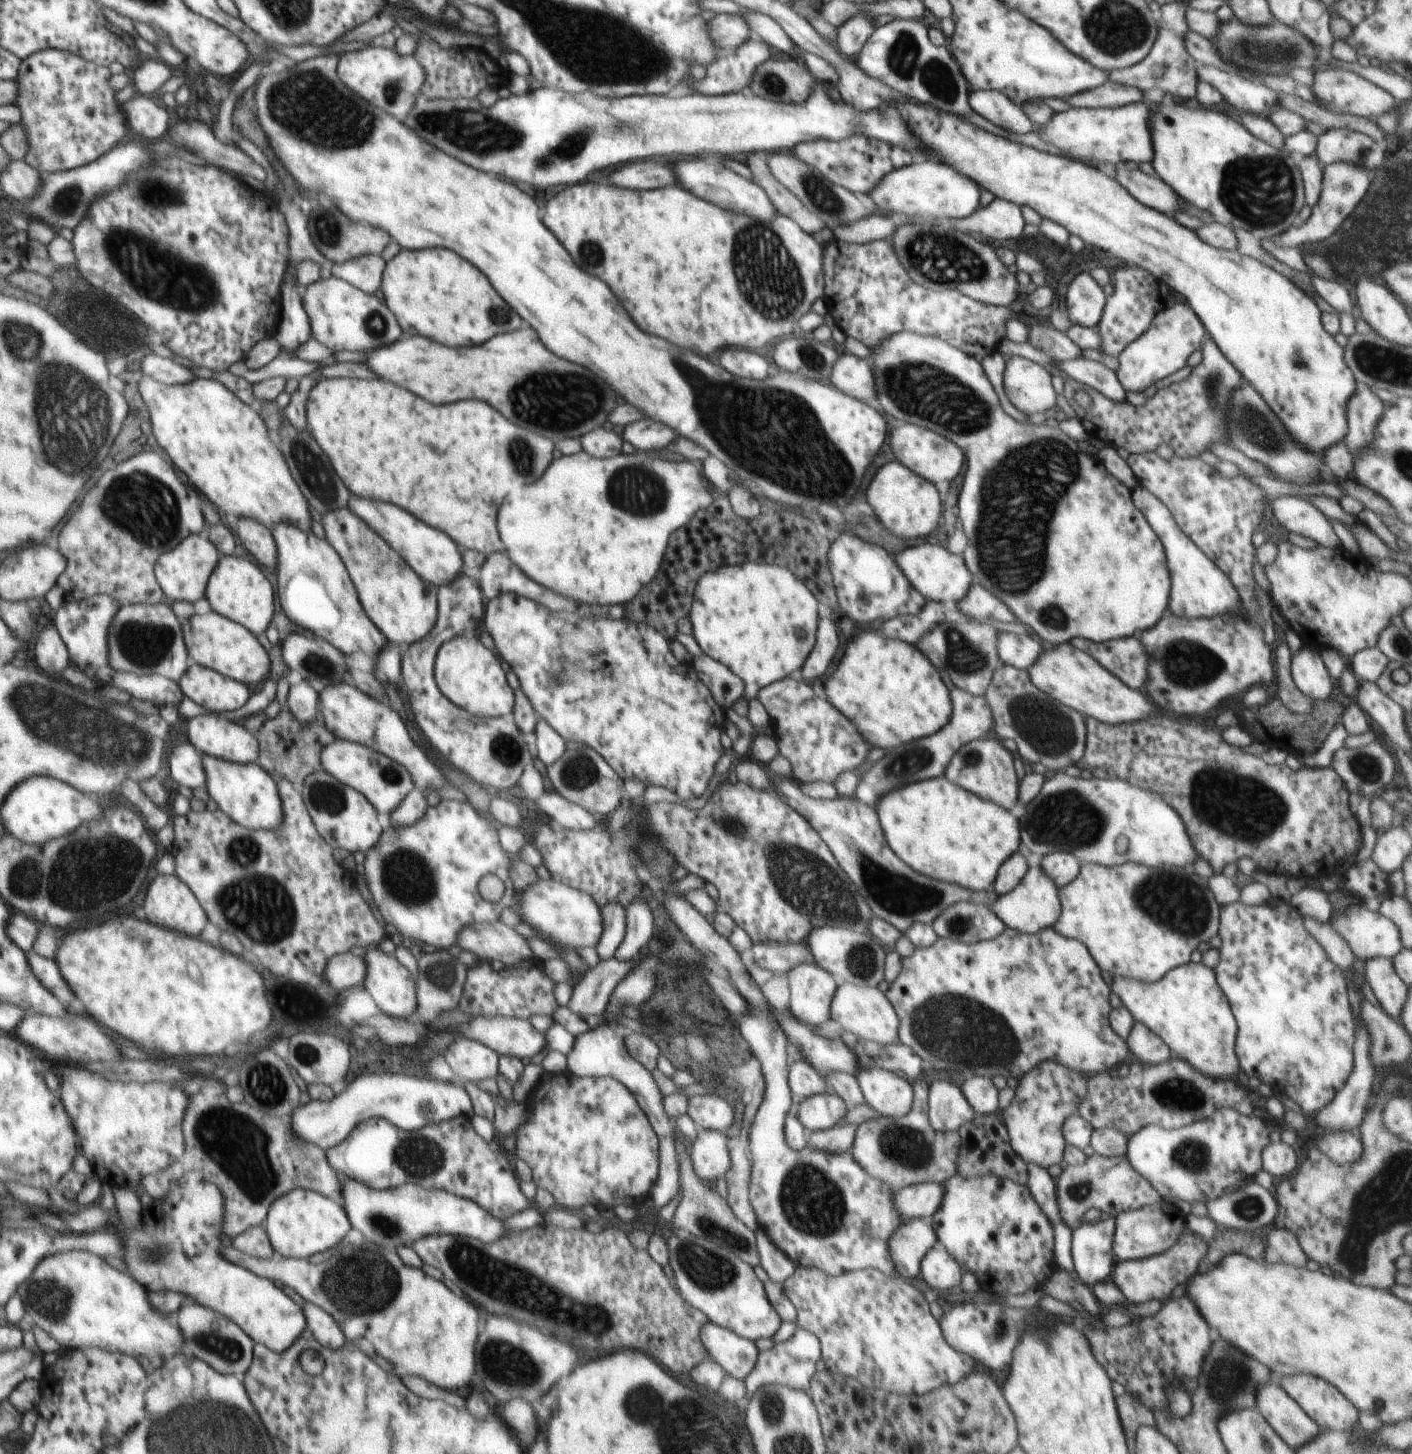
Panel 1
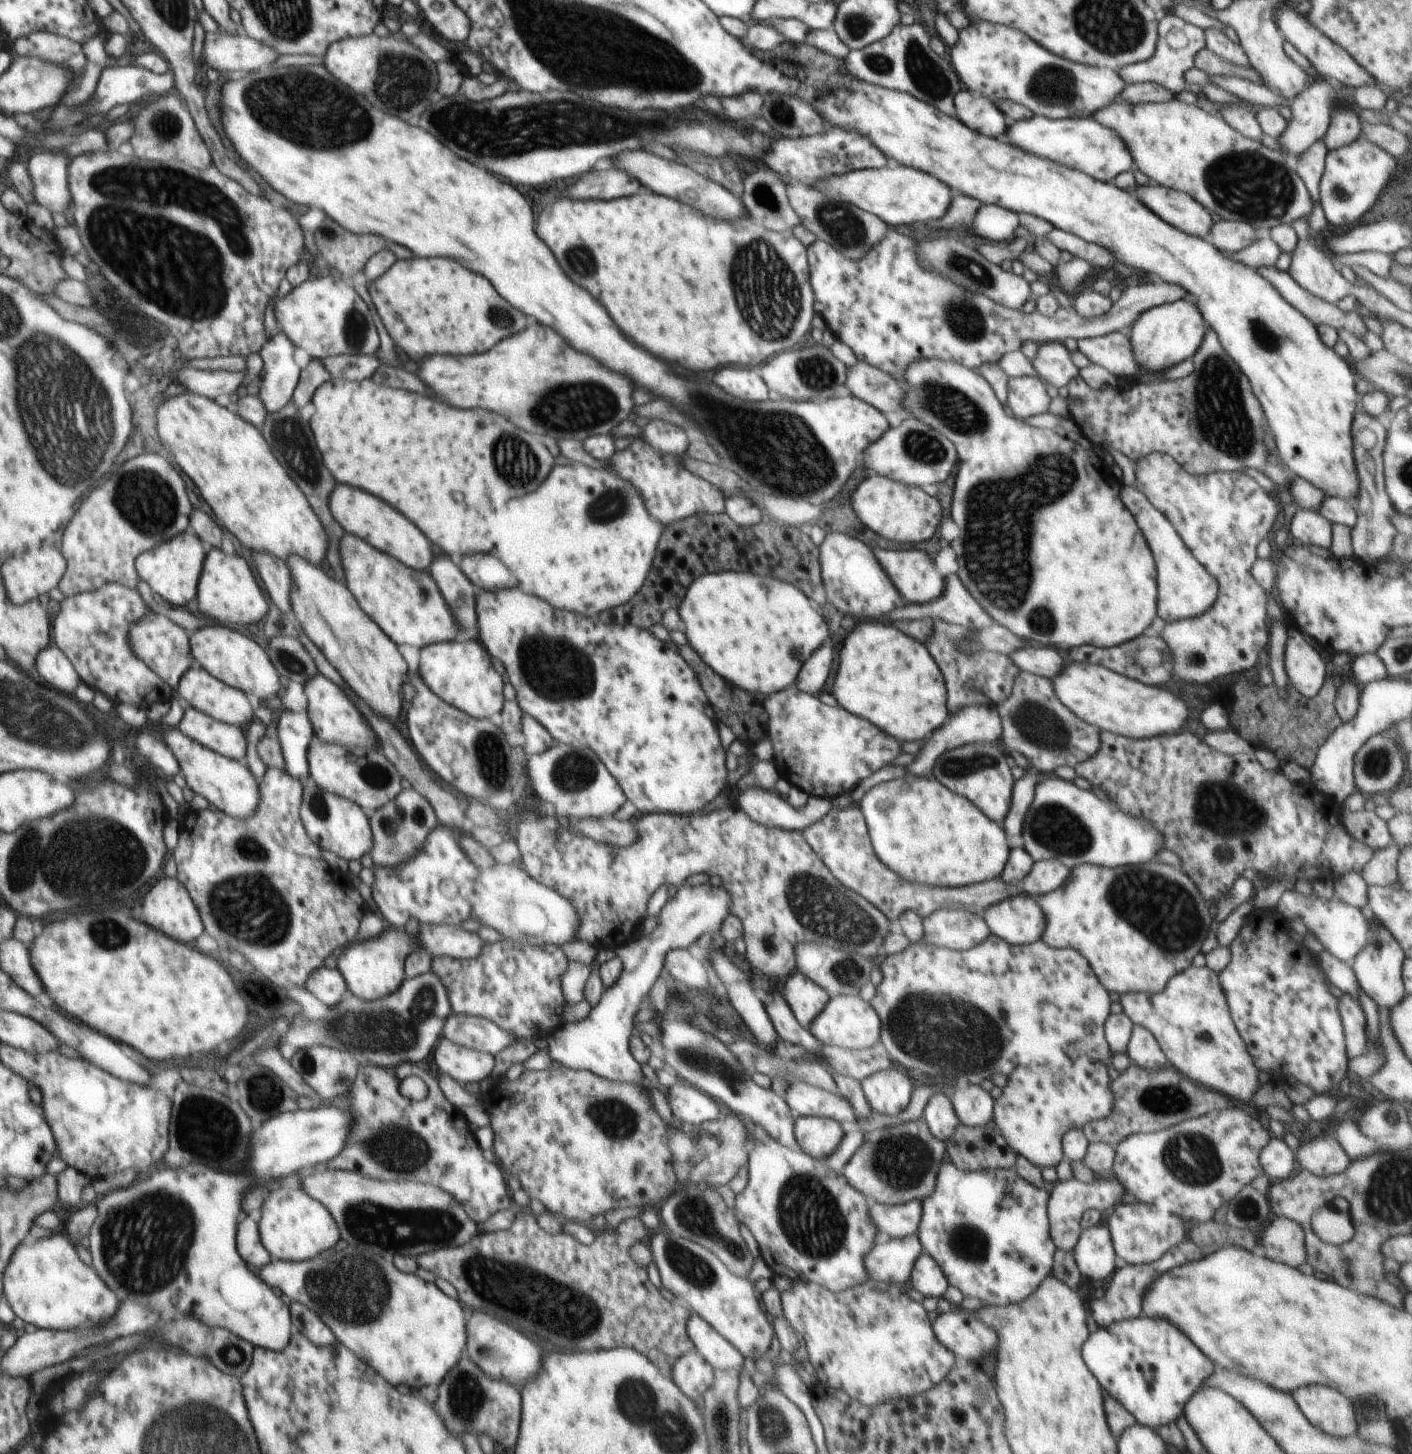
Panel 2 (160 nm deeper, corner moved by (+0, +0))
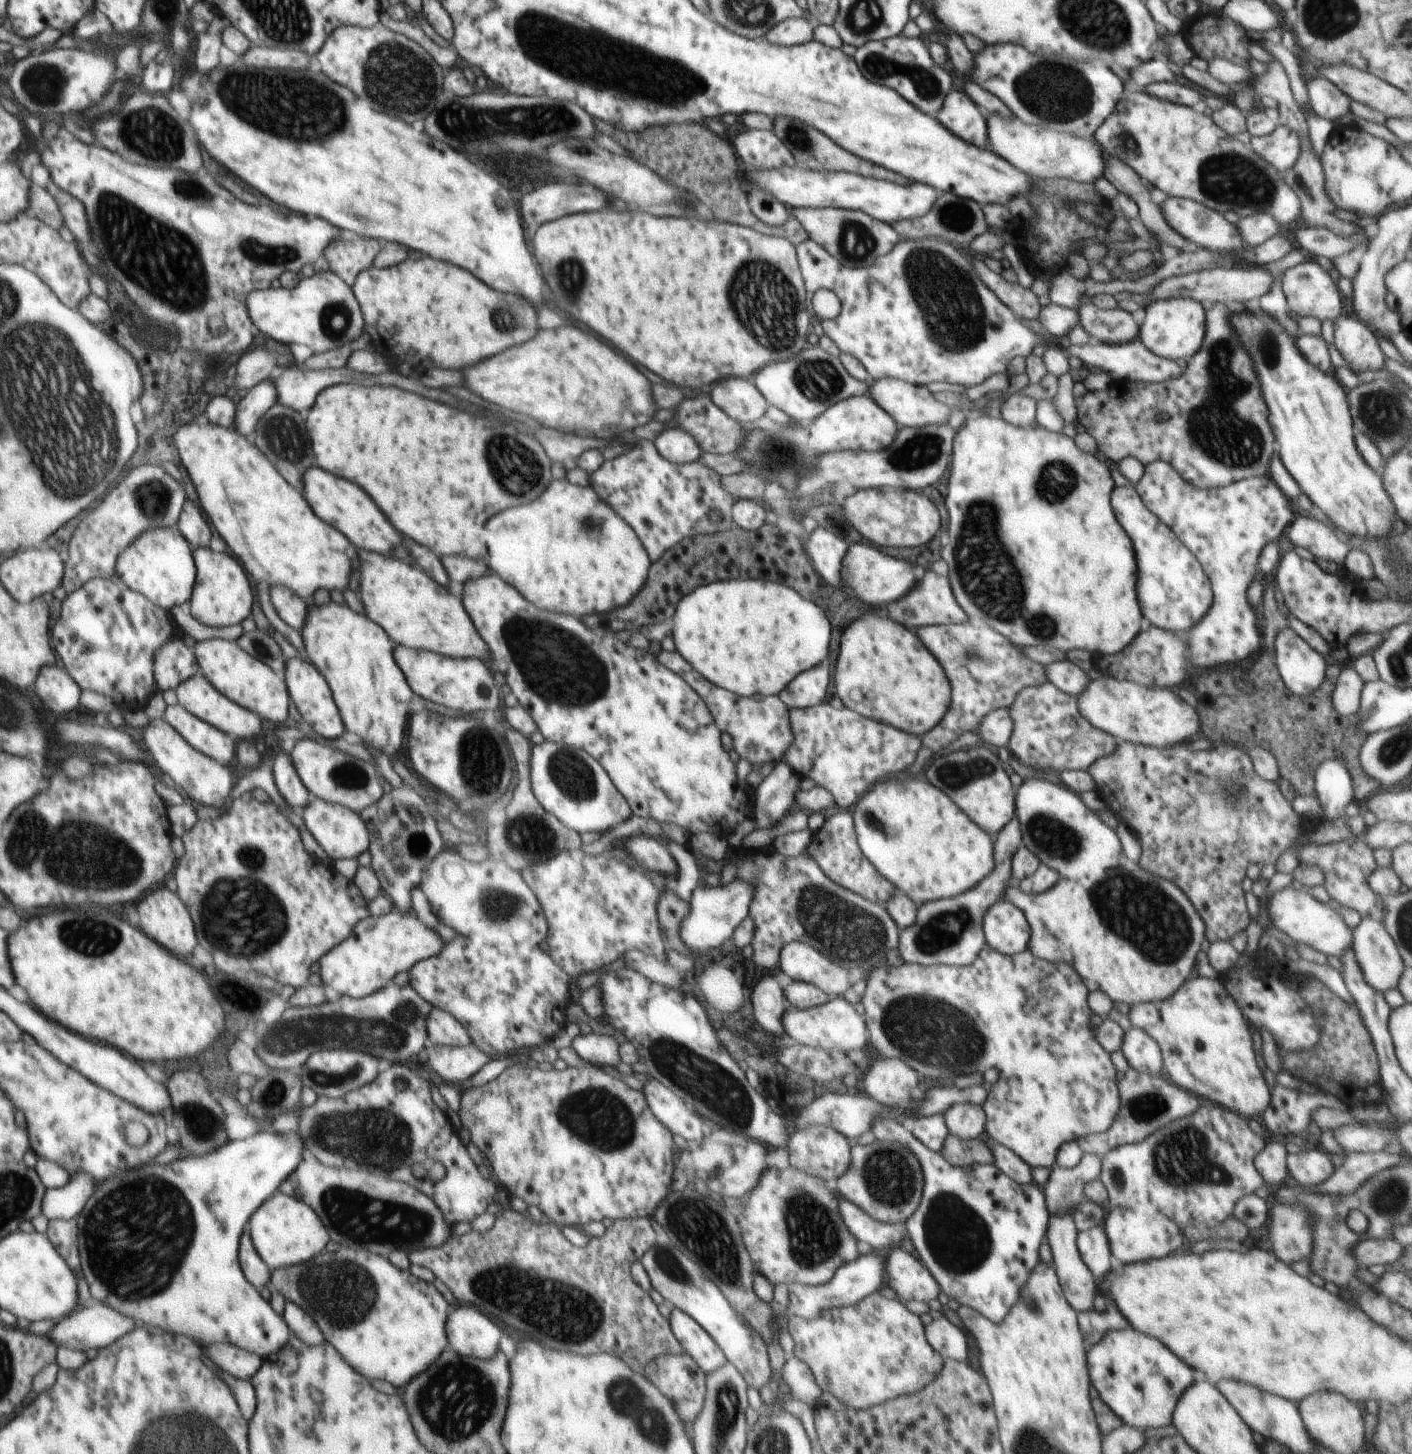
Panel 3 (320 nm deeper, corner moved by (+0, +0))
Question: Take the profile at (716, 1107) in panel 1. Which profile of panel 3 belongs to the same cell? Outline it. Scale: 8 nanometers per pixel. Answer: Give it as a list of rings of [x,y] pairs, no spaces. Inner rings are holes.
[[[651,1078],[643,1084],[640,1092],[656,1120],[674,1136],[682,1136],[687,1142],[698,1138],[703,1118],[698,1118],[698,1113],[686,1106],[672,1090]]]

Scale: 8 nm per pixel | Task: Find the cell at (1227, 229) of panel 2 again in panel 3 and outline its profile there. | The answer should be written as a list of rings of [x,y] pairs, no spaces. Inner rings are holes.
[[[1257,212],[1237,223],[1247,247],[1255,247],[1278,234],[1281,224],[1270,214]]]

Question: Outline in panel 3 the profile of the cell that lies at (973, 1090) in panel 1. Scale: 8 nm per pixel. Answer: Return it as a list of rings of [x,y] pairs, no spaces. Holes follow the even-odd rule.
[[[958,1103],[947,1110],[944,1118],[949,1134],[959,1139],[985,1136],[987,1118],[982,1106]]]

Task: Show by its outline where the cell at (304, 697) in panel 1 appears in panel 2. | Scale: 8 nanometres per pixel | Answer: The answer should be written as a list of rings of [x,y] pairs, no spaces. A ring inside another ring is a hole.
[[[285,711],[277,723],[277,739],[284,759],[284,770],[288,776],[304,782],[309,772],[307,750],[314,736],[307,712],[293,714]]]

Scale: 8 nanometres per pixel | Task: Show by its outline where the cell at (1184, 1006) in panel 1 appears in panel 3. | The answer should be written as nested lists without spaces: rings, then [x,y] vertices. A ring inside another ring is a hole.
[[[1190,977],[1166,1000],[1140,1003],[1130,1006],[1129,1019],[1132,1027],[1145,1030],[1160,1047],[1163,1058],[1163,1074],[1176,1086],[1202,1096],[1208,1101],[1226,1107],[1239,1115],[1263,1116],[1271,1103],[1271,1090],[1266,1085],[1256,1057],[1254,1042],[1247,1020],[1237,1002],[1223,985],[1221,978]]]

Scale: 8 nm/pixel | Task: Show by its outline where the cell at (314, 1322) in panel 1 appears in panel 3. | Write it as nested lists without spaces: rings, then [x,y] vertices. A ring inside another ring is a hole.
[[[286,1300],[282,1317],[291,1332],[307,1345],[314,1346],[324,1342],[325,1338],[320,1327],[316,1326],[316,1322],[304,1310],[300,1310],[296,1303]]]

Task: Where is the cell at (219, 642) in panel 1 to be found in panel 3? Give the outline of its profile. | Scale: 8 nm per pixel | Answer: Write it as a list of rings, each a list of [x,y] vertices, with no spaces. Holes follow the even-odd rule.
[[[209,639],[196,642],[198,664],[212,686],[232,702],[253,710],[260,718],[279,726],[289,724],[290,697],[283,677],[278,676],[270,665],[238,648],[236,641]]]

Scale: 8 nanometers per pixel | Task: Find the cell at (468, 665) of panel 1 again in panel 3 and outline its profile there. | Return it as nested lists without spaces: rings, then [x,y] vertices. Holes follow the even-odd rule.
[[[397,645],[393,648],[396,664],[404,673],[410,688],[423,700],[458,710],[458,712],[478,712],[478,710],[501,710],[502,695],[494,684],[491,665],[477,659],[450,659],[429,651]]]

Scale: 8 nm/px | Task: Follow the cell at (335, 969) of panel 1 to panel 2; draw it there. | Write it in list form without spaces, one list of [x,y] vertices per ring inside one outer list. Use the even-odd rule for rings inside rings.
[[[324,966],[310,974],[304,987],[310,994],[330,1007],[337,1005],[348,991],[346,981],[340,971],[337,968]]]

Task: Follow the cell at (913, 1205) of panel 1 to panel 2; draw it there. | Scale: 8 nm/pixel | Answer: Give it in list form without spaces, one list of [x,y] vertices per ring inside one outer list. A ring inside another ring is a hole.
[[[911,1200],[903,1205],[867,1204],[869,1219],[876,1227],[879,1239],[903,1239],[916,1235],[921,1217],[921,1201]]]

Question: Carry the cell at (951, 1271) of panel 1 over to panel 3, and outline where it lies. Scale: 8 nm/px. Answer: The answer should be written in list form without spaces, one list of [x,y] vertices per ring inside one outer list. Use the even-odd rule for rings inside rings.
[[[902,1246],[892,1247],[894,1250],[888,1252],[887,1258],[887,1276],[885,1285],[892,1288],[892,1292],[899,1298],[899,1302],[906,1305],[910,1300],[918,1300],[918,1302],[930,1302],[934,1300],[940,1292],[939,1284],[931,1275],[931,1272],[919,1262],[912,1254],[908,1253]]]

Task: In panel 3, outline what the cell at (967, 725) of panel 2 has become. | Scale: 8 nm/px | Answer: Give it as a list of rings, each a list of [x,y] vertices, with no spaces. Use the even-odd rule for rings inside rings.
[[[1009,708],[989,712],[976,730],[981,734],[984,744],[996,749],[1009,743],[1015,721]]]

